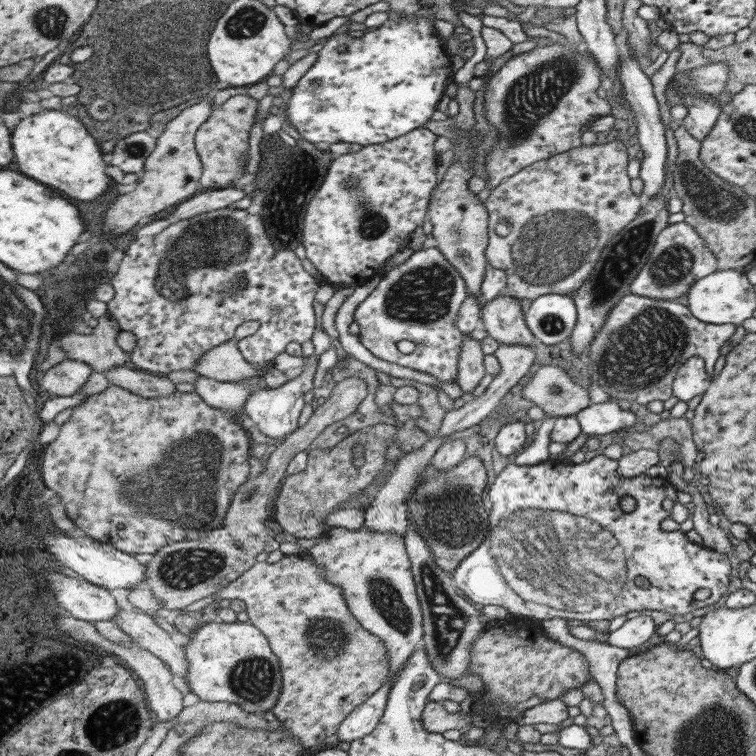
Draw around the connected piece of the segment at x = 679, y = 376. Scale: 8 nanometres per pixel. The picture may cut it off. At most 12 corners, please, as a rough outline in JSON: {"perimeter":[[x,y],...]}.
{"perimeter":[[687,358],[672,396],[686,403],[708,387],[701,358]]}

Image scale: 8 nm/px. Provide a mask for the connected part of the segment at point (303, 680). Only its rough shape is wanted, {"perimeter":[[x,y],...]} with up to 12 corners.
{"perimeter":[[306,553],[251,568],[274,717],[317,746],[386,680],[384,644]]}

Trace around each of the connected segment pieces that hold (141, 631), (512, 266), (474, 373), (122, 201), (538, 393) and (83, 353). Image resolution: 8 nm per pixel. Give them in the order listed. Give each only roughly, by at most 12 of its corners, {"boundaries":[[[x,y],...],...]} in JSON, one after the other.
{"boundaries":[[[119,608],[111,621],[162,660],[186,676],[184,650],[176,648],[145,612]],[[620,141],[490,190],[485,260],[517,300],[574,295],[642,205]],[[462,334],[454,382],[467,398],[486,374],[480,342]],[[203,99],[156,135],[137,183],[105,212],[113,238],[199,192]],[[541,366],[523,385],[546,417],[575,416],[588,393],[557,366]],[[106,313],[90,335],[65,333],[54,342],[65,359],[93,371],[122,366],[119,330]]]}

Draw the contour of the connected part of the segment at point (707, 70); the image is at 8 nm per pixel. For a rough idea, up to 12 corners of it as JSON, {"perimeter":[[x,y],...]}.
{"perimeter":[[724,62],[675,72],[668,106],[683,105],[681,123],[699,142],[721,112]]}

